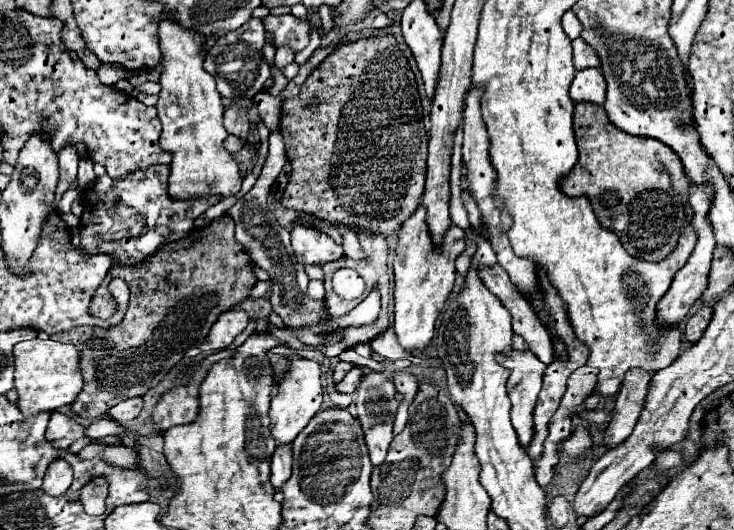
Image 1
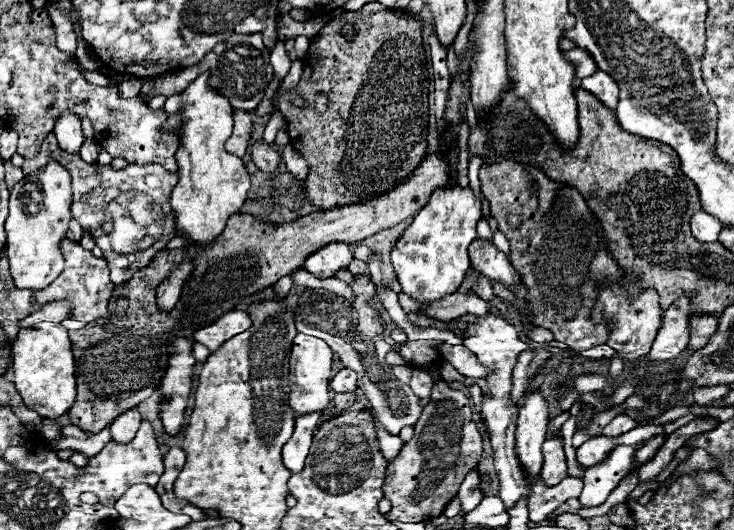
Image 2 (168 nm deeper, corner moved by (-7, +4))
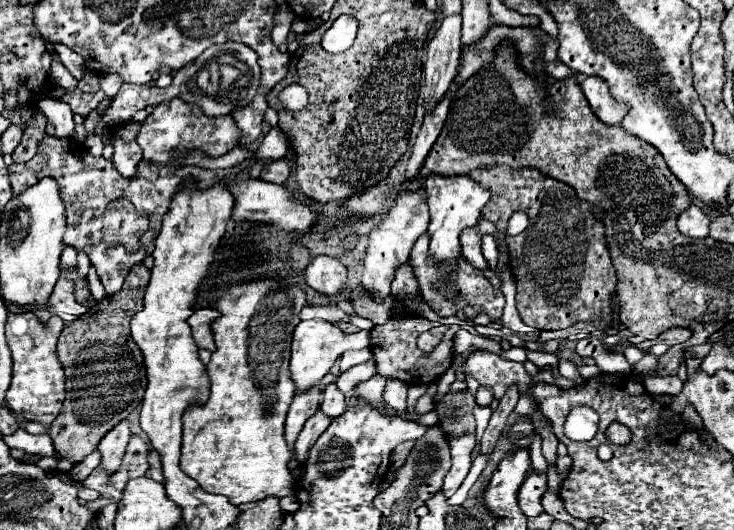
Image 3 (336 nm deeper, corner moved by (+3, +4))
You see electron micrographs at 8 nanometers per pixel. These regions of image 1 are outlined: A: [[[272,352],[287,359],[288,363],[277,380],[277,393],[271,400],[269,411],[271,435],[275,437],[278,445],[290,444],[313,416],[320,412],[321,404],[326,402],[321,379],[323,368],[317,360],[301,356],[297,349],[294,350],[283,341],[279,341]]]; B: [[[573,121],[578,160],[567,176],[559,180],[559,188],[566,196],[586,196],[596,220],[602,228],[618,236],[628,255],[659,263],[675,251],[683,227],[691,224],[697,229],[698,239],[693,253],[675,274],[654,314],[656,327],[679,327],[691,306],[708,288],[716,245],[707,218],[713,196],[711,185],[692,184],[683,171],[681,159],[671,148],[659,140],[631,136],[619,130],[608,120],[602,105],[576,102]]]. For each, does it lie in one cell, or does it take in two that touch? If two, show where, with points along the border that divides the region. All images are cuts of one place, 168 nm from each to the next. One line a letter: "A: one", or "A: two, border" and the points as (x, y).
A: one
B: two, border (691, 183), (688, 188), (687, 202), (693, 211), (690, 223)

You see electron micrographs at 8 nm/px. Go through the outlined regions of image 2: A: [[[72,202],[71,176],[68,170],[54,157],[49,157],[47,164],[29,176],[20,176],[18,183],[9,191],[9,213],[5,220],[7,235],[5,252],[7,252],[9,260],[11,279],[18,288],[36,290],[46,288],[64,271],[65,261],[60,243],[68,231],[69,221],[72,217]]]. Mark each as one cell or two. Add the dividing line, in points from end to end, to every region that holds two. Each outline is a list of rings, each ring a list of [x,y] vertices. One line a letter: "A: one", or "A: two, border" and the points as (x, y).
A: one

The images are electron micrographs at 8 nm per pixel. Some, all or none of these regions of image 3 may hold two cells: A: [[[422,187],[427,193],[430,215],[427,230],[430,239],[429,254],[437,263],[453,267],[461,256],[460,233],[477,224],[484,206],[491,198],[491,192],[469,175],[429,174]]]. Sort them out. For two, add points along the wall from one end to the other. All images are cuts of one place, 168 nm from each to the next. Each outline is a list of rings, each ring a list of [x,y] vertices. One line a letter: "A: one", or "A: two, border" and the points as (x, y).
A: one

